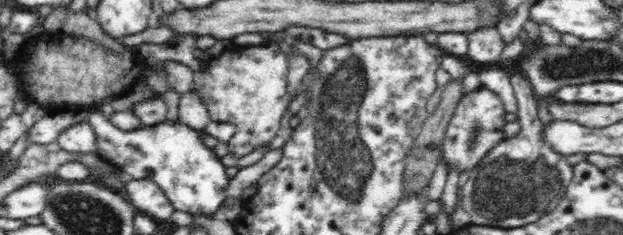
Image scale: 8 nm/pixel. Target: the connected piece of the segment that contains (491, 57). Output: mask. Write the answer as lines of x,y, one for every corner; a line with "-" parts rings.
482,27
467,35
468,54
474,61
483,64
497,62
505,48
504,40
495,27

